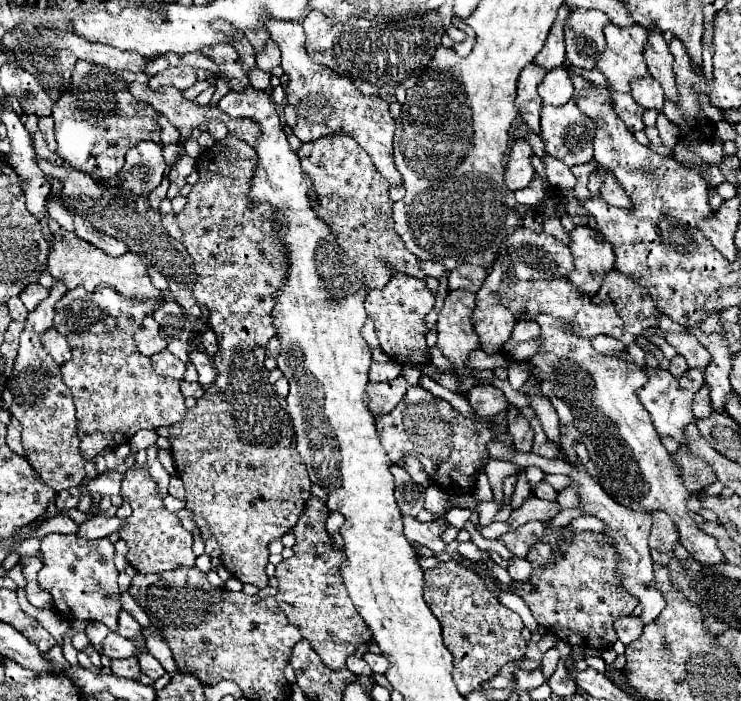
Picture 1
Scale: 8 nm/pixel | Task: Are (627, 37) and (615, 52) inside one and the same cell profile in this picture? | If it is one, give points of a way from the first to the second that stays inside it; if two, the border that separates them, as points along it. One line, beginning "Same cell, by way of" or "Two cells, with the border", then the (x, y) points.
Same cell, by way of (619, 44)

